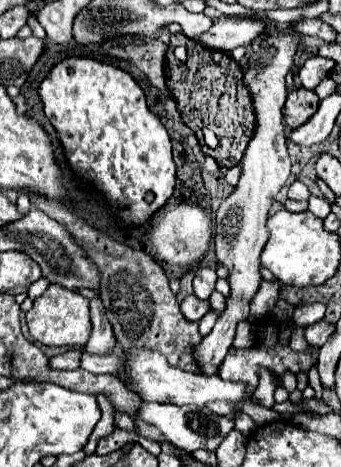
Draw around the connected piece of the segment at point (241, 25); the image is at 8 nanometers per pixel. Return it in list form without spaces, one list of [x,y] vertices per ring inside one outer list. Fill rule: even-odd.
[[[224,16],[218,20],[208,34],[200,36],[200,42],[212,50],[230,52],[238,46],[250,46],[262,32],[266,24],[258,18],[234,18]]]

